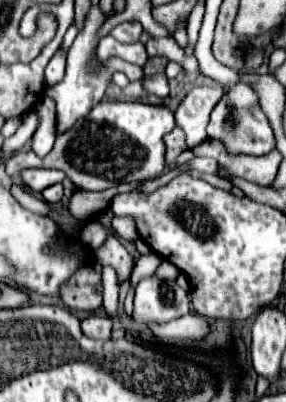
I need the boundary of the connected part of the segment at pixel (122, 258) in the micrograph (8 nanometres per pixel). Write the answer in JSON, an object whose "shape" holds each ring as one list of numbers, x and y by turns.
{"shape":[[110,235,106,239,106,243,94,251,94,257,96,257,96,263,100,265,110,265,116,269,118,273,118,279,120,283,124,279,128,279,130,275,130,269,132,269,132,257,128,255,128,251,118,243,118,239,114,235]]}

